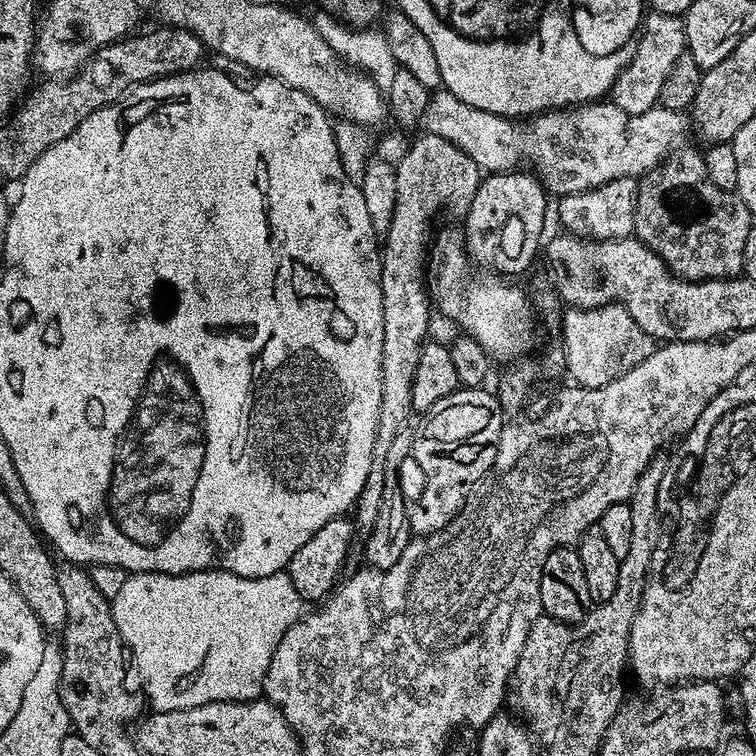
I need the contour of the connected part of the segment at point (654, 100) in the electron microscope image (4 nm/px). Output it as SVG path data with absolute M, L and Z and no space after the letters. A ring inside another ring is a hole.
M649 11L642 21L642 31L635 45L636 53L624 65L622 74L618 74L610 93L611 103L616 104L618 110L626 110L626 114L642 114L659 105L662 85L666 83L666 78L670 78L670 70L674 70L678 58L685 55L688 47L683 19Z

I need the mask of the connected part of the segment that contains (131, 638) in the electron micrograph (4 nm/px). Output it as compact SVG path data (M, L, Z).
M209 570L207 572L183 572L175 576L165 572L138 572L127 577L128 581L111 597L112 617L118 626L118 634L124 639L125 649L130 650L130 660L136 663L136 672L144 683L144 692L148 695L151 706L158 712L170 710L186 710L194 706L202 706L210 702L223 700L254 700L261 695L264 674L269 666L269 660L286 634L290 626L301 619L302 601L298 590L294 590L294 582L290 582L287 571L275 572L266 578L242 578L238 574Z

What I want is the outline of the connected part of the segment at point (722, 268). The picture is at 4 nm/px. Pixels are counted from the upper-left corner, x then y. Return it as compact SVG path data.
M688 147L676 148L667 162L645 172L639 181L634 214L635 239L654 250L654 254L663 258L668 269L683 280L730 280L739 277L744 270L746 238L754 226L754 218L735 192L727 192L722 190L722 186L714 186L714 182L710 182L703 155Z

